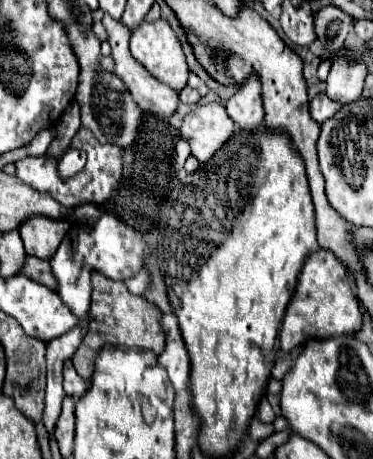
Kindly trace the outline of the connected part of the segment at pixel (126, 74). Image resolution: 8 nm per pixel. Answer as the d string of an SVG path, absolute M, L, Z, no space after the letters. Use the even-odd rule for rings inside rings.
M104 17L102 23L104 23L106 31L108 31L108 43L112 45L112 57L114 57L114 63L116 63L114 71L116 71L118 77L126 83L126 87L128 87L130 93L132 93L132 97L138 101L140 109L142 109L144 113L162 115L162 117L174 115L176 109L178 109L178 93L172 91L170 87L164 87L158 79L150 77L150 73L148 73L148 71L146 71L146 69L130 55L130 51L128 51L130 31L128 31L120 21L116 21L116 19L112 19L112 17Z

